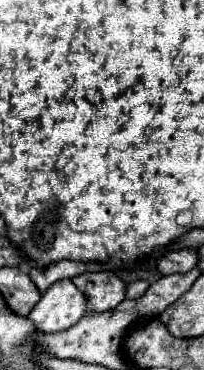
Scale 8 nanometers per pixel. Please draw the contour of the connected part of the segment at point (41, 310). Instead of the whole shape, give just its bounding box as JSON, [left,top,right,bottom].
[27,278,85,334]

